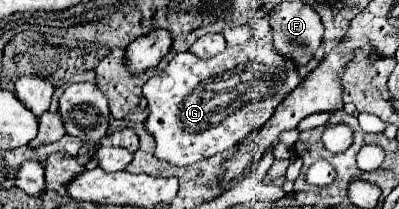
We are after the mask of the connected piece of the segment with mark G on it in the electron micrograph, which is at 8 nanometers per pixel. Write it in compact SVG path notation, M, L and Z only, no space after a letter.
M273 32L263 38L251 38L241 46L227 46L213 58L195 58L193 52L177 54L161 74L149 78L143 86L143 96L149 102L149 118L145 120L147 132L157 140L155 156L175 166L193 164L233 148L247 134L259 130L275 112L275 108L299 86L297 64L273 50Z

